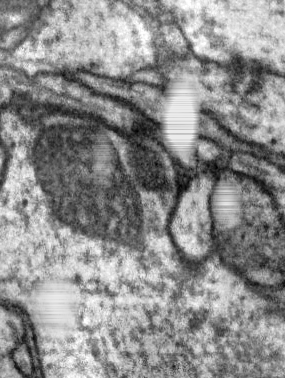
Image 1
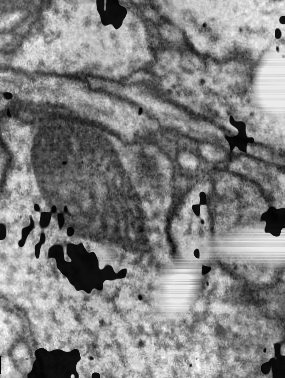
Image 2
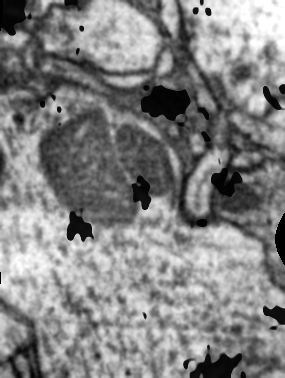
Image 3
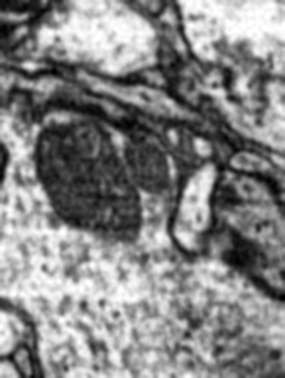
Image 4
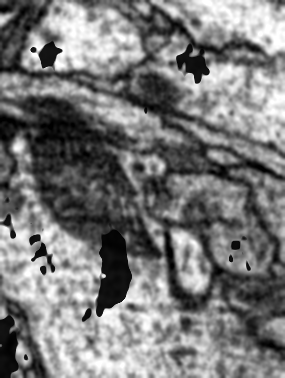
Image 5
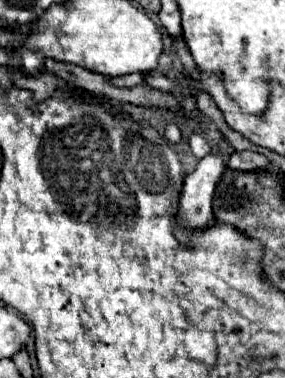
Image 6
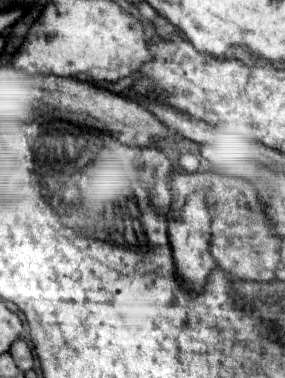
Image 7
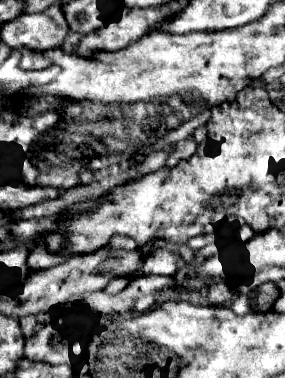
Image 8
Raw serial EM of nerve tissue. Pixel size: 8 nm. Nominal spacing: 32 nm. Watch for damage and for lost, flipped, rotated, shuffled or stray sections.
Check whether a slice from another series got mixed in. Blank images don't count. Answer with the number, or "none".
8

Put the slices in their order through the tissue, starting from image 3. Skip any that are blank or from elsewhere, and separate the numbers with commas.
3, 6, 4, 1, 2, 7, 5

